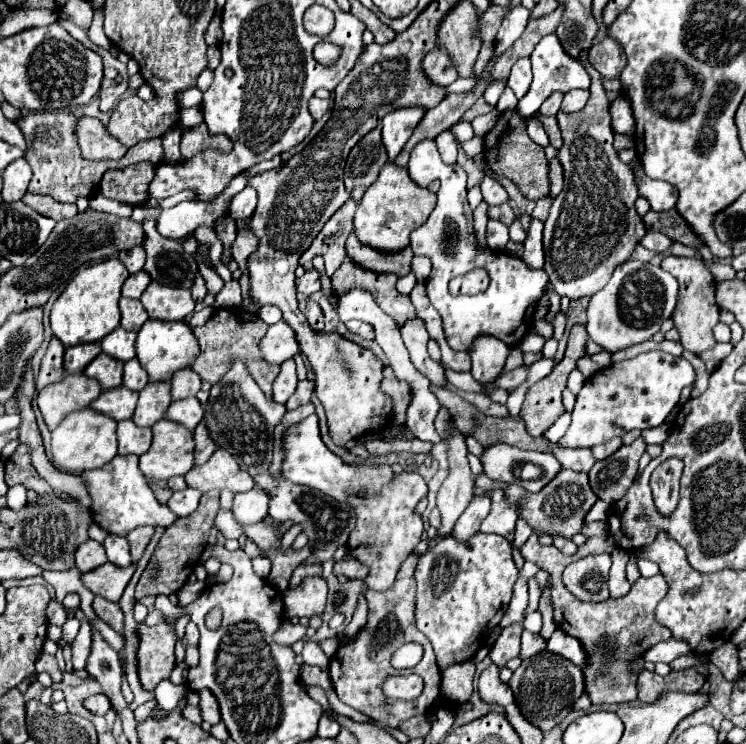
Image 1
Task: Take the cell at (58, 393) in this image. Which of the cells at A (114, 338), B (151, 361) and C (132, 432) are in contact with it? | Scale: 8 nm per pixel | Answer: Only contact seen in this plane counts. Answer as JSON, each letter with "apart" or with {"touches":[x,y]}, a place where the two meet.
{"A":"apart","B":"apart","C":"apart"}

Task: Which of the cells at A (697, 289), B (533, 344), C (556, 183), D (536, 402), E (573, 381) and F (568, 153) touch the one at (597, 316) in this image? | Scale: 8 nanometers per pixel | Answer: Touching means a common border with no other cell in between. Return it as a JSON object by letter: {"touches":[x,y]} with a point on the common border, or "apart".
{"A":{"touches":[677,284]},"B":"apart","C":"apart","D":{"touches":[586,332]},"E":"apart","F":{"touches":[609,277]}}

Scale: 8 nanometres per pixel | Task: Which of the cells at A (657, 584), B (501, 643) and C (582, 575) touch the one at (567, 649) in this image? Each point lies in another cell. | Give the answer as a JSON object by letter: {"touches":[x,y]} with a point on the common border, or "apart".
{"A":{"touches":[574,637]},"B":"apart","C":"apart"}

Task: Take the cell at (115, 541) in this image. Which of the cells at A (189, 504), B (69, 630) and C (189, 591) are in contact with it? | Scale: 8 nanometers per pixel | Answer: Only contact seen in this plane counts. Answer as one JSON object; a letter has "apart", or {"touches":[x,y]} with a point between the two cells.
{"A":"apart","B":"apart","C":"apart"}

